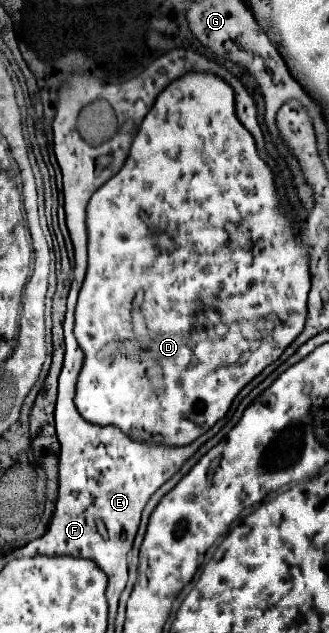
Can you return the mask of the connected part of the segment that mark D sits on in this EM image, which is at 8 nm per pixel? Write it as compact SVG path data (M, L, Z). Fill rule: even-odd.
M194 70L186 72L176 82L170 82L160 92L152 110L142 120L140 130L132 142L130 154L128 154L124 166L120 168L120 172L116 176L112 176L104 186L100 186L92 194L92 198L88 202L88 210L86 210L86 226L88 267L82 290L78 294L76 312L74 312L76 314L74 336L78 340L78 346L84 352L84 366L78 374L76 394L74 394L76 410L90 424L118 426L128 438L138 440L142 444L152 444L152 446L154 444L156 446L192 444L198 436L202 436L206 430L210 430L220 418L224 418L224 414L228 412L228 408L232 404L232 398L236 398L236 394L252 378L256 378L268 364L276 362L280 358L280 354L300 336L300 332L304 330L304 324L306 324L306 316L308 316L306 300L308 300L308 292L310 292L310 284L312 284L308 248L302 244L302 240L298 236L294 236L292 222L288 220L286 212L280 206L272 168L262 160L262 156L256 150L256 142L254 142L252 134L242 126L242 122L236 116L232 86L212 72L194 72ZM142 210L148 214L148 220L152 226L162 226L162 234L166 234L174 240L174 244L176 244L174 252L156 250L156 240L140 218ZM226 224L244 226L246 230L250 230L256 244L250 244L248 250L232 248ZM124 260L128 260L130 264L124 266ZM140 288L144 290L142 304L140 304ZM242 318L250 320L250 324L254 324L254 334L242 332L242 328L240 328Z

